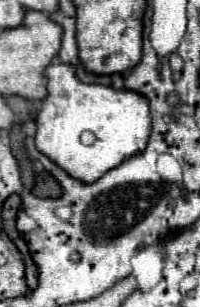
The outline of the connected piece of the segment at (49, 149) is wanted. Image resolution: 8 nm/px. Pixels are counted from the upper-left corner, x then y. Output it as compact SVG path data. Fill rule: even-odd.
M50 64L46 68L48 96L36 118L36 148L52 158L68 176L92 184L124 160L144 152L152 116L148 98L134 90L116 90L104 84L84 84L72 64Z

